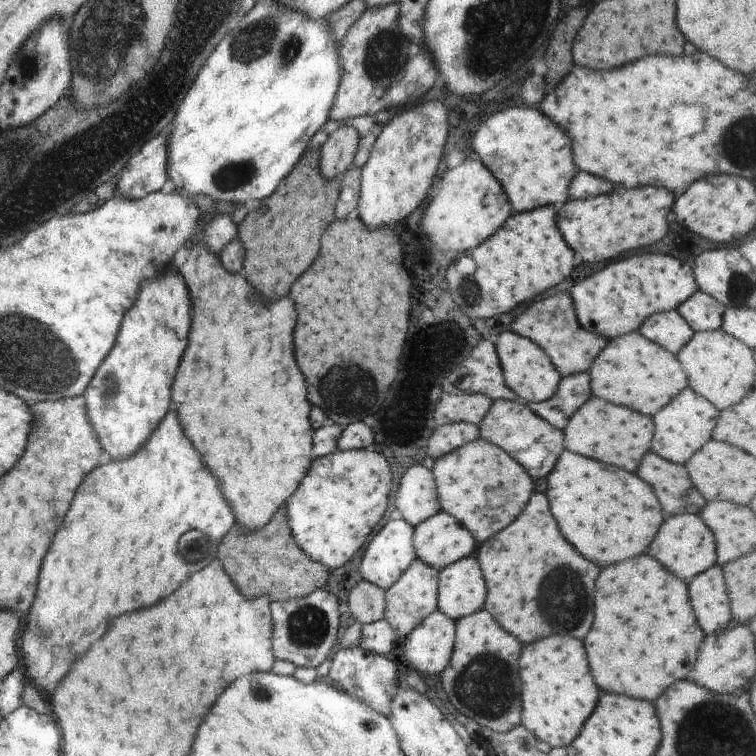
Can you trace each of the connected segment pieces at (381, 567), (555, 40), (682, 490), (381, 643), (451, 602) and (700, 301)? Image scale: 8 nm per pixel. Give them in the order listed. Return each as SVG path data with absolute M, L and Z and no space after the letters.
M390 520L382 529L368 540L368 547L364 552L360 564L360 572L364 581L378 585L380 588L389 589L404 571L417 558L413 544L414 530L406 520Z
M578 6L566 14L566 18L556 22L556 29L553 32L551 41L545 51L547 73L544 75L544 82L550 86L556 86L564 72L570 72L572 66L572 40L582 26L584 18L588 14L586 6Z
M650 450L635 473L651 486L666 517L682 513L698 515L706 506L683 464L664 460Z
M386 619L361 625L360 647L376 654L388 654L398 641L396 632Z
M462 558L440 570L438 609L452 620L466 618L485 605L487 588L477 558Z
M698 289L678 307L680 316L694 332L722 329L723 314L727 309L719 300Z

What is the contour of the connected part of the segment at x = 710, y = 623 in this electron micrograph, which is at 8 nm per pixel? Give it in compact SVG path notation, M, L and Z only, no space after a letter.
M712 565L687 582L690 602L705 635L733 625L729 594L721 566Z

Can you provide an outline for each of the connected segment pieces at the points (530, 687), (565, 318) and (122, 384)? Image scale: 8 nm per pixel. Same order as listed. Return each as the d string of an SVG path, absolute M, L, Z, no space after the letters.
M548 636L530 644L523 644L518 657L521 680L521 725L537 740L556 748L572 744L586 720L590 718L602 691L596 688L588 672L584 643L572 636Z
M566 292L552 294L526 306L510 324L510 331L532 340L546 352L561 378L589 372L598 353L606 348L609 338L588 332L578 324L572 297Z
M166 272L158 280L144 280L138 300L122 320L114 348L92 376L84 392L86 414L112 460L132 456L166 416L172 380L188 344L190 304L188 288L178 272Z

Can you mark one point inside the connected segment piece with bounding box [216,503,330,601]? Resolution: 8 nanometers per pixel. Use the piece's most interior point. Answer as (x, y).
(279, 568)

